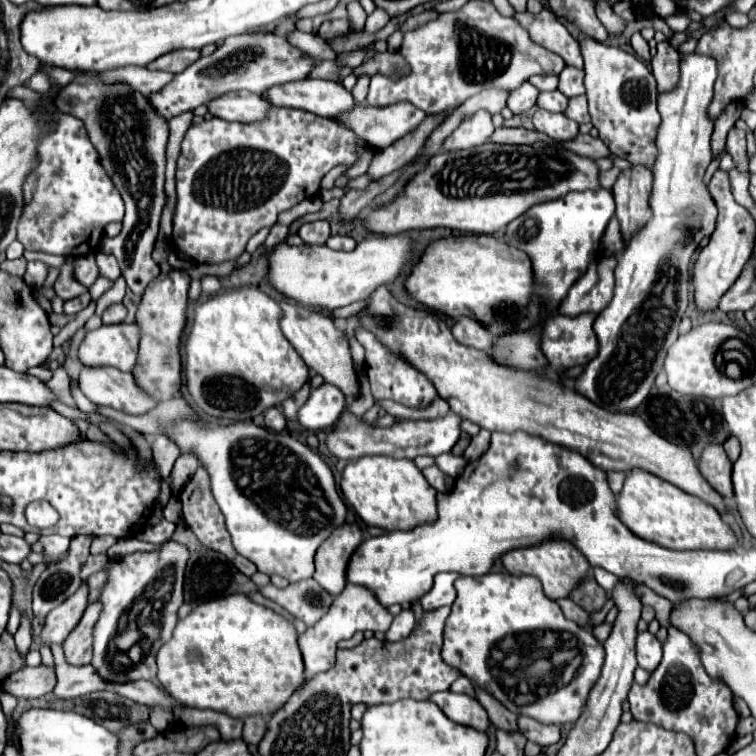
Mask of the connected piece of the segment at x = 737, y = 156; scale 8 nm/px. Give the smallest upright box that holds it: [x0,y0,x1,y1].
[727,128,747,172]

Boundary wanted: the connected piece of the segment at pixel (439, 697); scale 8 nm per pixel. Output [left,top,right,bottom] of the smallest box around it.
[431,690,489,732]

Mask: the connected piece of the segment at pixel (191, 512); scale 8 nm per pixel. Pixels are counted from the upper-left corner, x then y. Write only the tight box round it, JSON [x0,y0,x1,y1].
[181,468,257,576]

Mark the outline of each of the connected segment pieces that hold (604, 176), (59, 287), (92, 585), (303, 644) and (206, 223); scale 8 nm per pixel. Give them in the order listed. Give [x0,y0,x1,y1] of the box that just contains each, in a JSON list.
[[599,167,621,190],[55,258,87,300],[85,572,105,604],[299,584,393,682],[171,108,367,264]]

